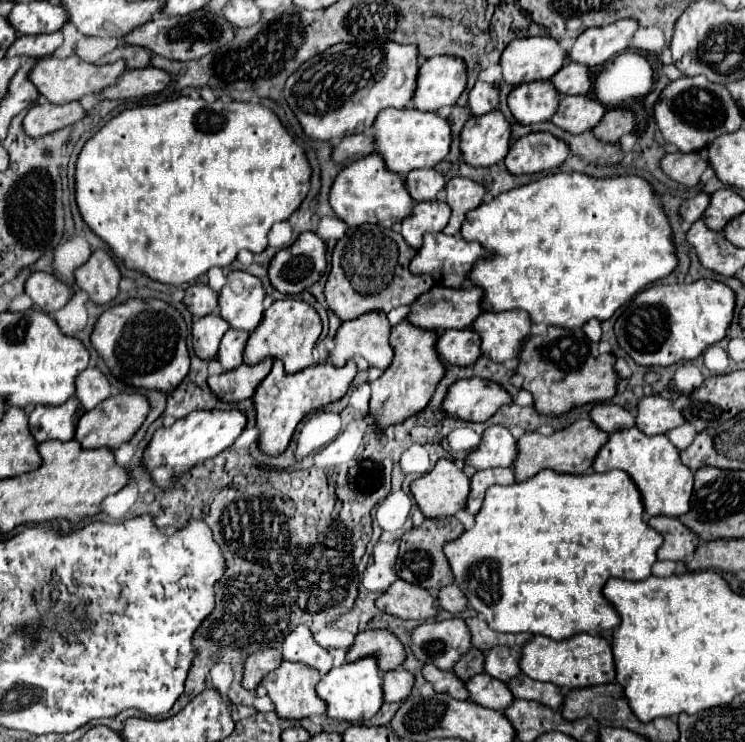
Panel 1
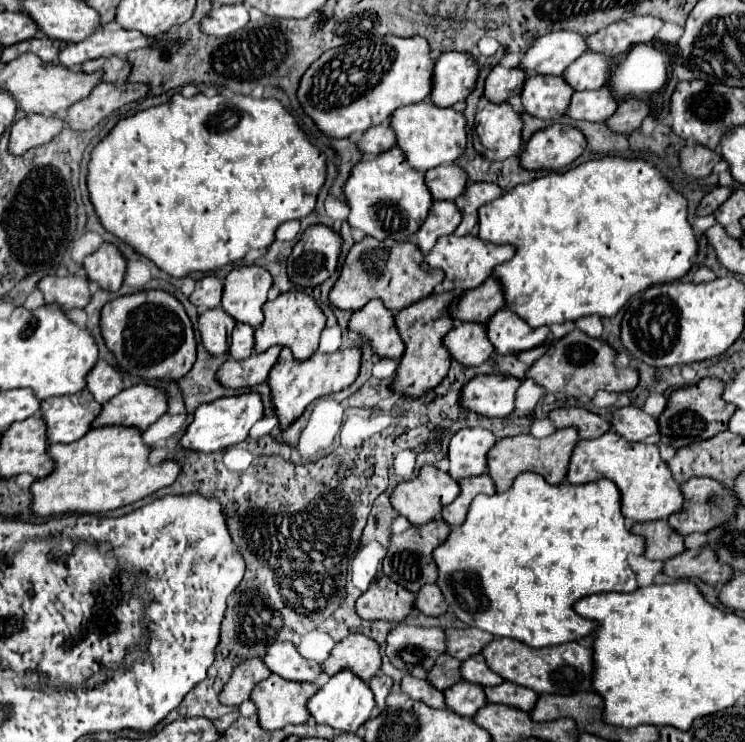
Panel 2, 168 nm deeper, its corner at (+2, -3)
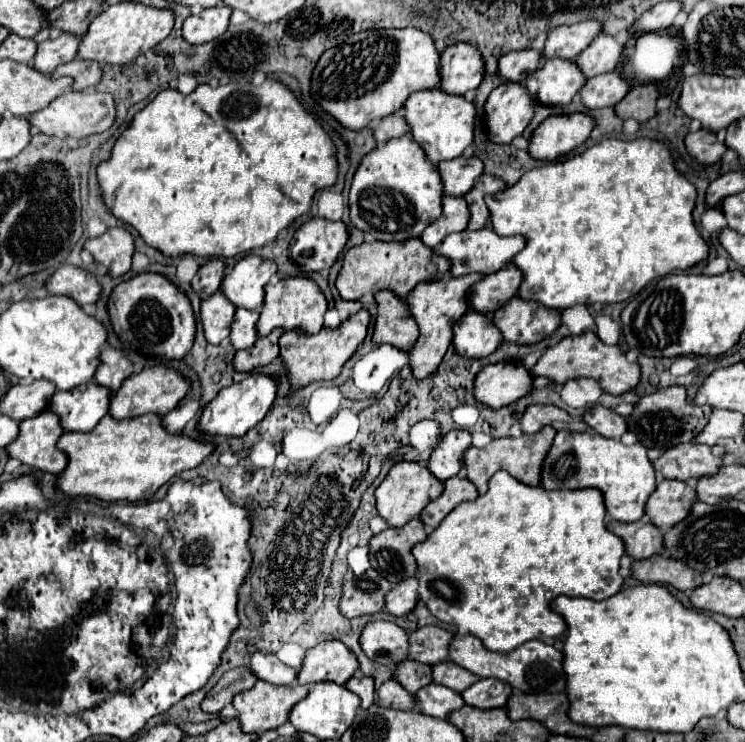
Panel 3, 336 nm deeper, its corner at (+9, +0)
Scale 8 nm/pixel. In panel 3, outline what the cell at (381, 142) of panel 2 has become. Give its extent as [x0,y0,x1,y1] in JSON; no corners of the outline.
[375,111,411,145]

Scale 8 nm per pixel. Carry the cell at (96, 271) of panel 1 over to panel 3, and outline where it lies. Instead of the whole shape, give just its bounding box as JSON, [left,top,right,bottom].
[85,227,135,277]

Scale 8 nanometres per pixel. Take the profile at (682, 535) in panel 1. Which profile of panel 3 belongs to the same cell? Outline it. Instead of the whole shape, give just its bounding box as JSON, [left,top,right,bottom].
[607,519,663,559]

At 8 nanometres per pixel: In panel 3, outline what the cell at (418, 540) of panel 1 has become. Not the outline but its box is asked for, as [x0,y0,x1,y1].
[369,519,427,585]

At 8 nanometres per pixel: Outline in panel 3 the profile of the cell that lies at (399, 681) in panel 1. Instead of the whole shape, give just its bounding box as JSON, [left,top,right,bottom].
[345,673,375,709]

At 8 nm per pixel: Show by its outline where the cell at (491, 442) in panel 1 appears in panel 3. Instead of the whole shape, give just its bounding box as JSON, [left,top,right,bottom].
[429,431,471,481]

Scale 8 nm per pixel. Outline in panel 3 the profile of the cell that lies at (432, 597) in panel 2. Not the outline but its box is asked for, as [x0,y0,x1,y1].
[385,577,417,617]

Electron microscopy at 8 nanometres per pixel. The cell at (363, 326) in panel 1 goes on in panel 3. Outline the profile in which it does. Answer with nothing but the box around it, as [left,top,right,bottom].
[373,291,419,351]

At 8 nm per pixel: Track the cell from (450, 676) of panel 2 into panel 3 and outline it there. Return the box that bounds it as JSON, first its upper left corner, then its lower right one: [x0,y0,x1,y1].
[393,659,431,695]

